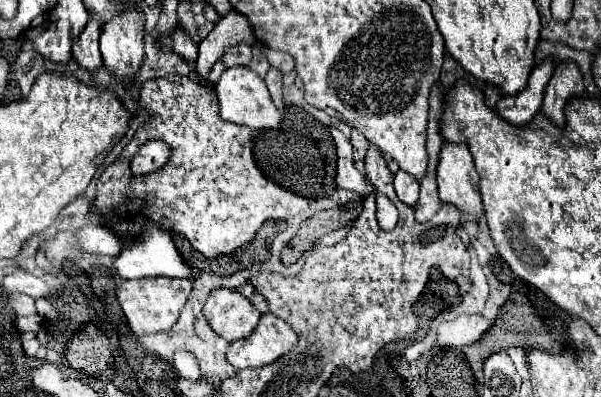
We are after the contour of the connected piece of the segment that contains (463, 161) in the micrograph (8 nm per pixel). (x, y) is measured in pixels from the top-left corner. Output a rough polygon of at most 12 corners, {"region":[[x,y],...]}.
{"region":[[442,143],[436,183],[444,203],[482,217],[466,143]]}

